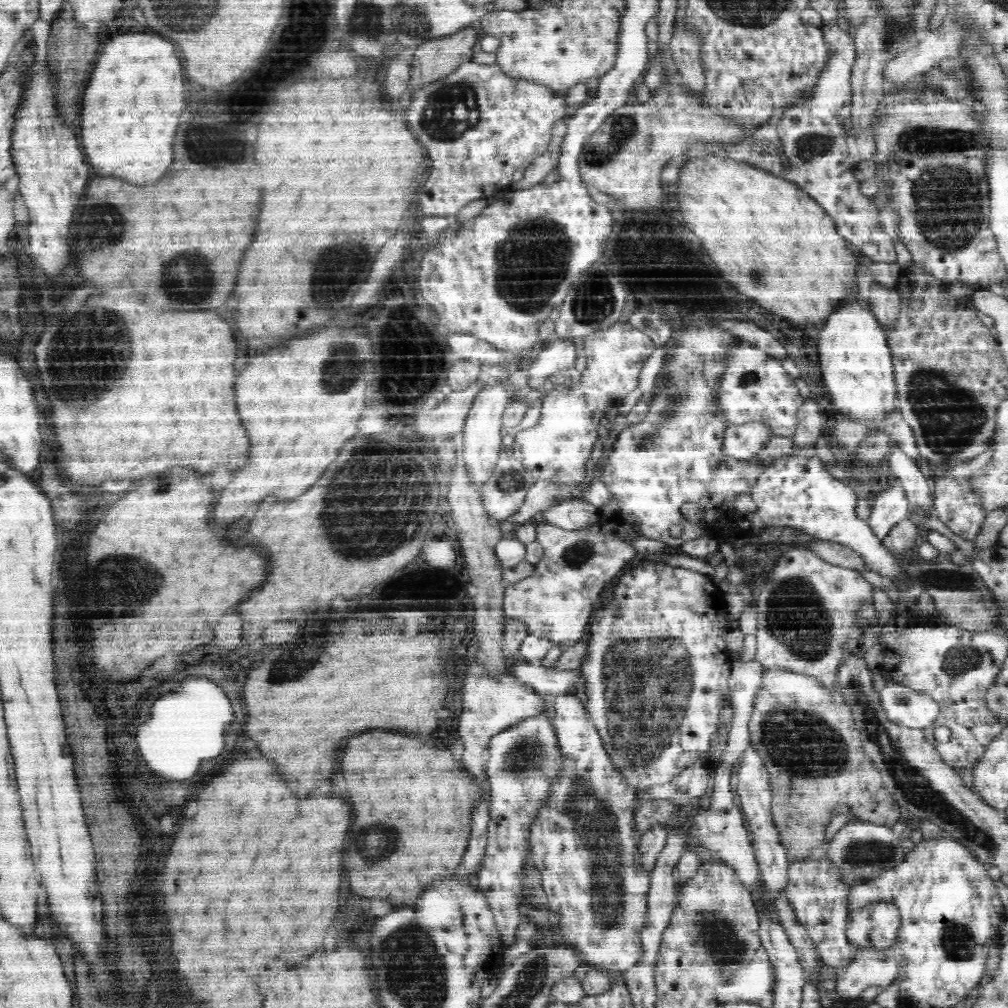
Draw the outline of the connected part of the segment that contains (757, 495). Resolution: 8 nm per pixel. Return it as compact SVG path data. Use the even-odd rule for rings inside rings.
M782 455L768 461L767 468L763 476L758 478L758 484L754 486L754 492L751 496L756 502L758 510L754 514L748 514L749 522L745 525L745 528L754 530L769 526L783 526L805 531L813 535L814 539L818 541L844 544L860 552L864 559L872 565L873 571L890 578L895 584L894 589L902 587L902 579L899 576L900 566L896 564L892 554L883 546L881 540L875 536L869 524L856 516L854 511L858 500L856 490L839 475L828 473L817 457Z

